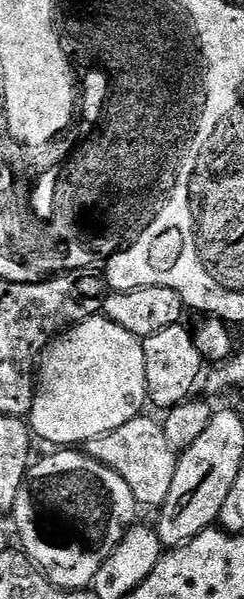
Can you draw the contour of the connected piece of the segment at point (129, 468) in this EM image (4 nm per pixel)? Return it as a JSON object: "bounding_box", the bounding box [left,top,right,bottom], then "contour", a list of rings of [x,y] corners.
{"bounding_box":[85,416,176,507],"contour":[[[140,416],[129,420],[129,424],[121,424],[121,428],[113,428],[113,432],[98,434],[85,444],[85,452],[93,460],[113,468],[125,484],[129,484],[129,492],[133,492],[136,503],[140,507],[162,506],[175,475],[176,451],[171,449],[165,440],[165,432],[158,421],[148,416]]]}

